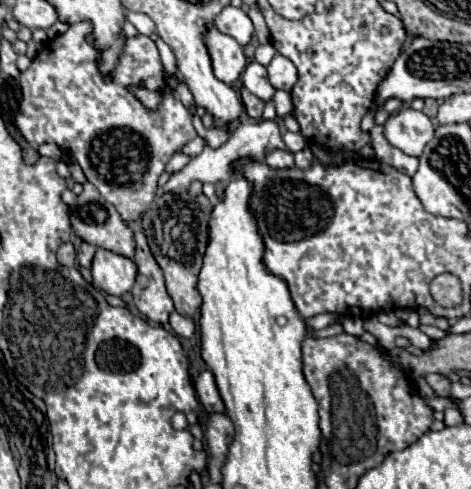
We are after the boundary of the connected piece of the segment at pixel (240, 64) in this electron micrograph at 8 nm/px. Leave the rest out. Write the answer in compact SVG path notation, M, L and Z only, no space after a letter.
M207 26L203 32L215 78L225 84L233 84L247 66L243 48L235 38L219 32L215 26Z

